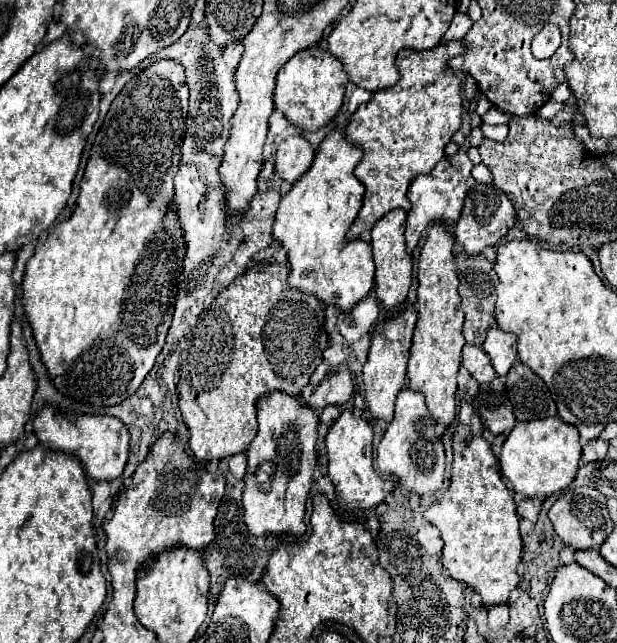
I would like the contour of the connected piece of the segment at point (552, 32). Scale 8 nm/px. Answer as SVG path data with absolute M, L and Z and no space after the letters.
M546 24L538 36L532 40L531 51L537 59L547 59L554 54L554 50L560 46L560 30L556 24Z

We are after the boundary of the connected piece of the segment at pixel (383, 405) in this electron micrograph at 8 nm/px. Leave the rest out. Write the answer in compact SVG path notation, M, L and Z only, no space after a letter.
M408 306L390 322L376 324L370 340L368 360L364 364L364 384L366 384L366 402L374 418L390 422L394 416L394 402L398 392L406 386L406 362L412 344L412 330L416 326L418 312L414 306Z

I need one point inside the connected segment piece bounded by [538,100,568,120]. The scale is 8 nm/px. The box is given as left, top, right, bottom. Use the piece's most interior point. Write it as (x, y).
(550, 109)

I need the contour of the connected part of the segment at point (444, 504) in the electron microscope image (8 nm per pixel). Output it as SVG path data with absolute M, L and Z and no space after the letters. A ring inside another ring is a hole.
M460 400L458 422L456 422L456 430L452 436L452 450L454 450L454 462L452 462L450 486L442 494L442 498L438 500L438 510L442 512L442 524L436 526L442 534L442 540L444 540L444 548L442 548L444 568L452 578L474 588L482 596L484 606L506 604L508 594L518 586L516 566L520 562L520 550L522 550L522 538L518 532L516 502L500 476L498 458L494 456L490 444L484 438L484 424L466 400Z

